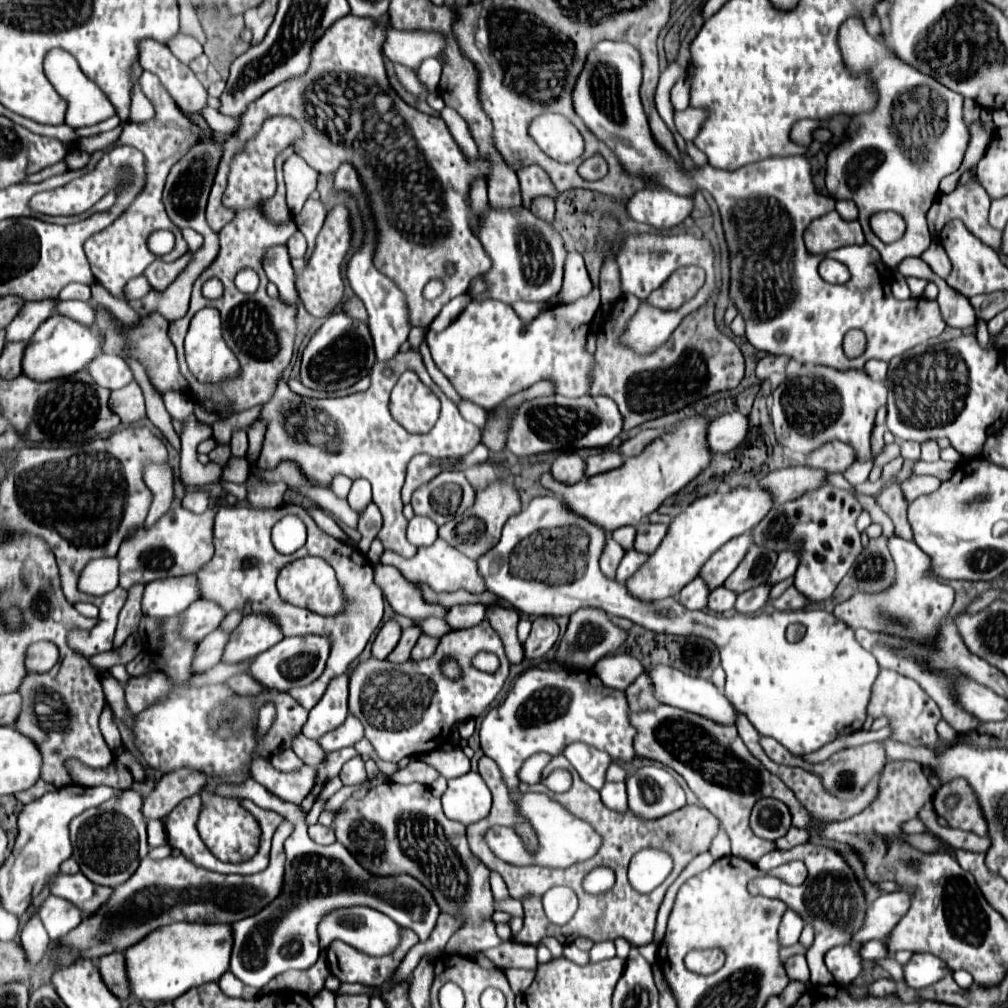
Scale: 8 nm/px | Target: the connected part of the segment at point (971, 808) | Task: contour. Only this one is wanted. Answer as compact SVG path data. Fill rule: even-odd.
M953 779L945 783L933 797L935 811L941 811L941 817L947 821L949 827L955 829L965 829L965 831L975 831L977 835L987 835L987 825L985 825L985 815L981 813L981 805L977 803L975 791L969 789L969 783L965 779ZM951 793L959 793L961 801L955 809L947 809L943 805L945 797Z

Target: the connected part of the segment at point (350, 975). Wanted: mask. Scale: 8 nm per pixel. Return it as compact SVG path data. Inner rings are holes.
M405 929L399 947L385 957L365 955L343 941L333 941L327 949L327 963L331 973L341 983L363 983L371 987L379 987L393 975L405 953L417 943L417 933ZM335 953L335 957L333 957Z

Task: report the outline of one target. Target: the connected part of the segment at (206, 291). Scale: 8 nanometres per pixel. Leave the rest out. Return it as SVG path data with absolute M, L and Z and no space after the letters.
M209 279L209 281L203 285L203 295L209 297L209 299L221 297L221 293L223 293L223 287L221 287L221 281L219 281L219 279Z

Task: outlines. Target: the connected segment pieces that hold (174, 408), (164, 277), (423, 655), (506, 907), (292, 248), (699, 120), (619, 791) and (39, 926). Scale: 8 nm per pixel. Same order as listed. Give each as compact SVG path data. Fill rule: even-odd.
M163 391L161 397L163 397L163 403L165 403L169 415L175 417L177 421L185 421L185 417L189 417L193 413L193 399L189 399L185 393Z
M189 251L189 253L185 253L183 257L179 257L179 259L173 261L173 263L163 263L161 259L153 261L151 267L145 271L147 281L151 283L151 287L153 287L155 291L163 293L163 291L173 283L173 279L177 279L177 275L193 261L193 255L195 255L195 253Z
M421 635L421 637L419 637L419 641L417 641L417 645L413 647L411 657L413 657L415 661L427 659L427 657L431 657L431 655L433 655L433 651L437 649L437 645L439 645L439 639L437 639L437 637L431 637L431 635Z
M515 899L497 901L497 903L495 903L495 909L497 909L497 911L505 911L505 913L511 913L511 915L521 915L521 917L523 917L521 901L515 901Z
M294 233L286 243L291 258L304 258L307 241L302 233Z
M687 107L685 111L677 111L675 113L675 127L679 131L679 135L687 141L695 139L697 133L701 131L703 123L707 121L709 117L709 111L707 109L693 109L693 107Z
M605 783L601 789L603 803L613 811L625 811L627 809L627 791L625 783Z
M33 915L27 921L27 925L23 927L21 943L33 961L39 961L41 955L47 951L45 947L49 945L49 935L47 935L47 931L45 931L45 927L37 915Z

